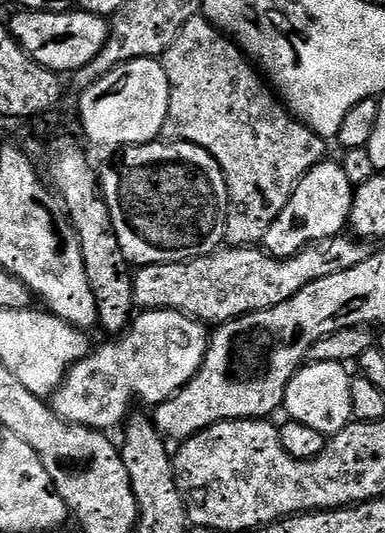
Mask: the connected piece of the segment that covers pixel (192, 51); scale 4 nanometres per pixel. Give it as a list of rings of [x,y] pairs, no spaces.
[[[197,16],[190,19],[186,28],[182,28],[182,32],[178,32],[174,44],[170,44],[170,48],[162,55],[162,61],[166,72],[166,80],[170,84],[170,108],[166,116],[163,137],[174,142],[189,142],[195,146],[201,146],[203,150],[210,152],[210,156],[219,164],[220,171],[224,173],[224,179],[228,185],[227,245],[256,246],[263,243],[270,224],[274,224],[274,220],[280,215],[282,208],[286,208],[286,204],[290,200],[294,188],[302,180],[302,176],[306,176],[306,172],[310,172],[310,168],[314,168],[319,162],[325,161],[325,139],[318,137],[310,127],[304,125],[299,118],[290,113],[288,107],[280,101],[271,85],[262,77],[261,71],[250,61],[248,55],[236,45],[229,35],[216,27],[209,18]]]

